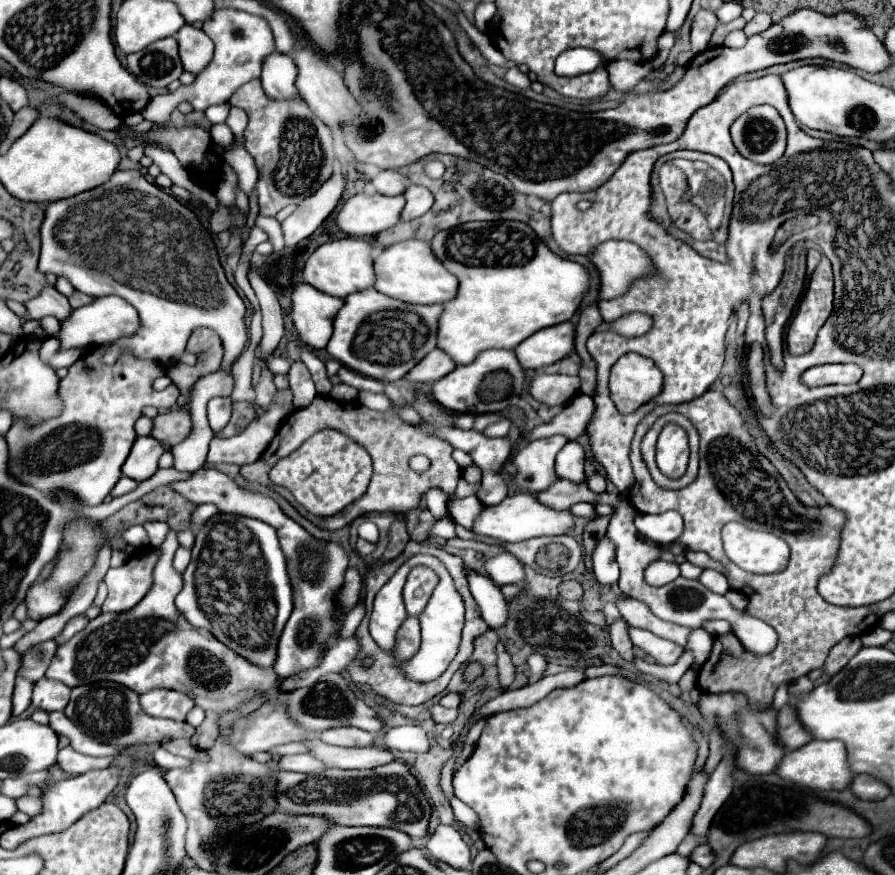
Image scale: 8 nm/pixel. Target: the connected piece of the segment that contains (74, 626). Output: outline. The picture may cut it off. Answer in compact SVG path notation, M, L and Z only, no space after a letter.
M79 614L79 616L75 616L75 618L71 618L67 624L65 624L65 628L63 628L63 632L55 638L55 642L57 642L57 646L61 646L61 644L65 644L67 640L71 640L77 632L81 632L85 626L89 624L89 618L85 616L85 614Z

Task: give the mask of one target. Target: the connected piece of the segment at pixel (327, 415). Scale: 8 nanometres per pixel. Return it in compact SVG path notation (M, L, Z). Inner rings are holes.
M315 396L315 400L307 406L307 408L299 408L297 412L293 410L291 416L287 416L277 432L277 436L271 440L271 444L267 446L267 450L261 454L261 458L249 466L241 468L241 474L247 480L253 482L261 482L261 484L271 484L269 480L269 470L279 462L280 459L289 456L293 450L296 450L307 440L311 438L315 432L321 432L325 428L337 430L345 436L349 436L351 440L355 440L357 444L361 444L373 458L373 478L371 484L367 488L367 492L355 500L351 506L347 506L347 510L333 514L333 516L315 516L309 514L305 508L299 510L305 518L309 518L313 524L327 528L327 530L339 530L345 524L351 524L355 518L363 516L365 512L389 512L395 514L397 520L391 524L389 530L389 544L379 561L391 561L397 558L405 544L409 542L409 532L407 532L407 524L401 516L409 514L411 510L419 508L419 502L425 498L425 494L431 488L439 488L443 490L449 500L447 500L447 510L449 516L461 524L463 528L471 528L473 520L477 518L477 514L485 508L477 498L455 498L455 488L457 482L461 478L461 466L451 458L453 446L441 438L433 438L427 436L423 432L419 432L415 426L403 422L395 412L377 412L377 410L369 410L363 404L349 404L347 402L337 402L329 396ZM415 454L425 454L431 460L431 468L423 474L417 474L409 468L409 458Z

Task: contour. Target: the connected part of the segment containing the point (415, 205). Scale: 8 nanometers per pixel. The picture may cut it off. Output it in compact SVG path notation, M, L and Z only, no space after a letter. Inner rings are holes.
M409 186L403 192L403 196L405 196L405 208L401 212L403 222L423 216L433 204L433 194L425 186Z

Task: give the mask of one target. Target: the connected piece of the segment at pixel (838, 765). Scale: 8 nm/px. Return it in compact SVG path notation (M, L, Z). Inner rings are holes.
M811 740L803 748L783 754L781 762L773 770L781 780L809 788L809 790L845 790L853 778L847 766L847 752L839 740Z

